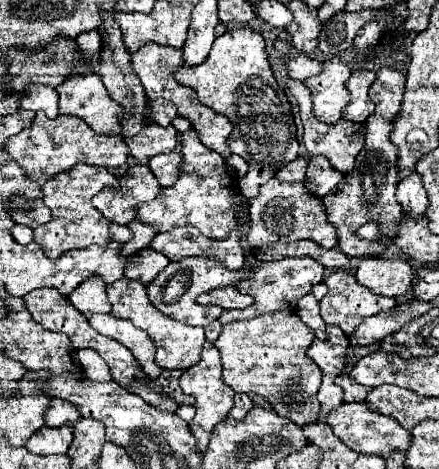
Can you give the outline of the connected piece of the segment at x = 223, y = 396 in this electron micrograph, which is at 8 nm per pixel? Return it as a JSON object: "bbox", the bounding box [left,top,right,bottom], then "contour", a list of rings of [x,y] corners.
{"bbox":[180,343,234,451],"contour":[[[204,343],[204,347],[202,347],[202,359],[192,367],[192,369],[188,369],[188,371],[184,371],[182,373],[182,377],[180,377],[180,387],[182,387],[182,391],[184,393],[188,393],[188,395],[194,395],[194,399],[196,399],[196,403],[194,403],[194,407],[196,407],[196,417],[194,417],[194,421],[190,423],[190,431],[196,435],[196,439],[198,439],[198,447],[202,449],[202,451],[206,451],[206,445],[208,445],[208,439],[210,439],[210,433],[212,433],[212,429],[214,429],[214,425],[218,423],[218,421],[222,421],[228,413],[230,413],[230,409],[232,409],[232,405],[234,405],[234,391],[222,381],[222,361],[220,361],[220,353],[218,353],[218,349],[214,347],[214,343]]]}

